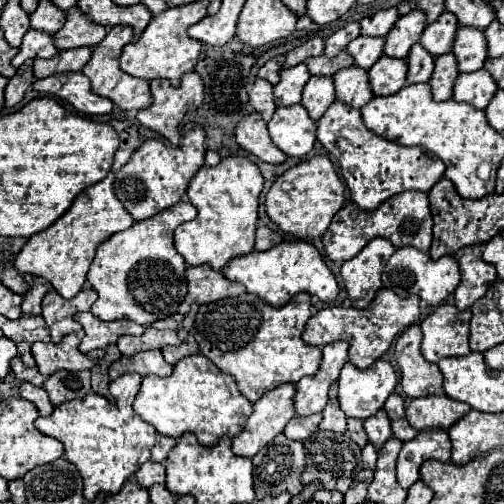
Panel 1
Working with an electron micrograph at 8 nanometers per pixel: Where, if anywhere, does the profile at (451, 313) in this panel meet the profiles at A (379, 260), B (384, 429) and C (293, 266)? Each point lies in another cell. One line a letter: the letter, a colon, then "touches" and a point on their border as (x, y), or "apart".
A: apart
B: apart
C: apart

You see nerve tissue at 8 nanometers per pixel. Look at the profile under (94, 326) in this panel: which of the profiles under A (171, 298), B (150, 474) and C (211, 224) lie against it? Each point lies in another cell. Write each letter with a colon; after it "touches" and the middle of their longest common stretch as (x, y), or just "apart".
A: touches (117, 319)
B: apart
C: apart

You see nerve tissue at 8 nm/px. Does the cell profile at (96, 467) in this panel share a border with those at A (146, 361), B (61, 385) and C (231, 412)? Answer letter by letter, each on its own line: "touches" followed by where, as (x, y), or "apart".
A: touches (128, 372)
B: touches (73, 399)
C: touches (139, 414)

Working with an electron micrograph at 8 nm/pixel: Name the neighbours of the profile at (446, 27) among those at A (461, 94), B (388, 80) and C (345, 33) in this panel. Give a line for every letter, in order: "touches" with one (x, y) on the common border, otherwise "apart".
A: apart
B: apart
C: apart

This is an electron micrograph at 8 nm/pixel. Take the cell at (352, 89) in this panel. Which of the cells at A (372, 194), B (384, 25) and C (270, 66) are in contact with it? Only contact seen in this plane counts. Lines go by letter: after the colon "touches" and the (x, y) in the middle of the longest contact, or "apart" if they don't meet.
A: touches (348, 104)
B: apart
C: apart

